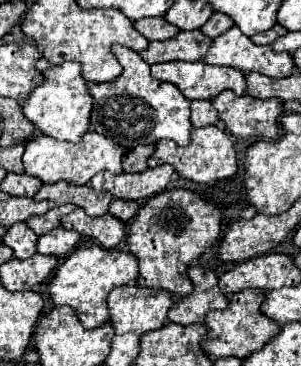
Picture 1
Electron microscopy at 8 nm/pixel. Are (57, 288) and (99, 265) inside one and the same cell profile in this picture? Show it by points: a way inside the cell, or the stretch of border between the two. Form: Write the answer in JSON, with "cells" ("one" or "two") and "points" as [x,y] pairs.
{"cells":"one","points":[[80,289]]}

